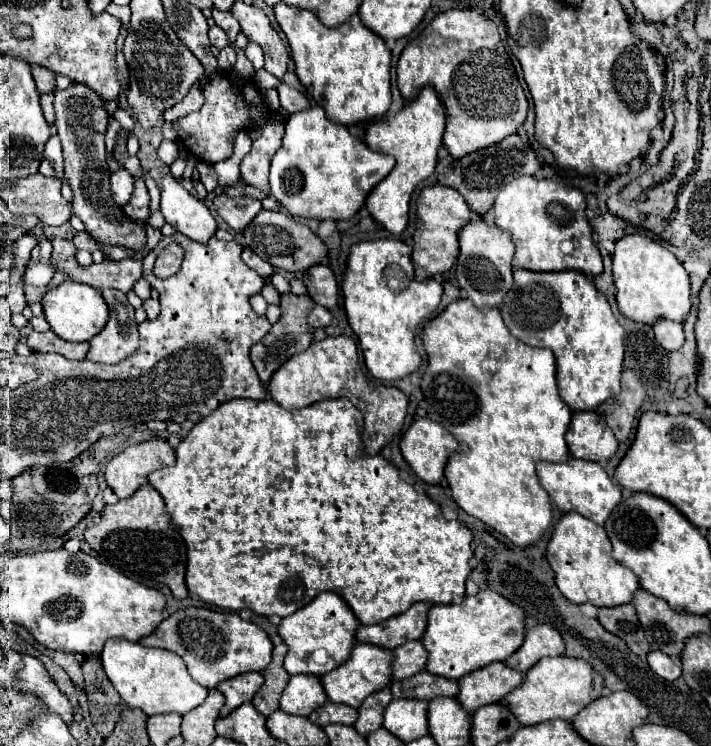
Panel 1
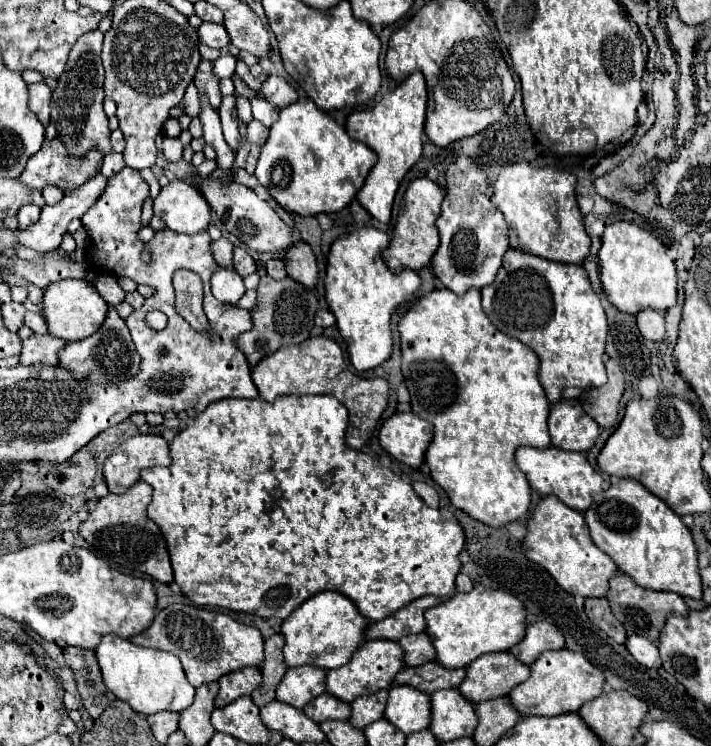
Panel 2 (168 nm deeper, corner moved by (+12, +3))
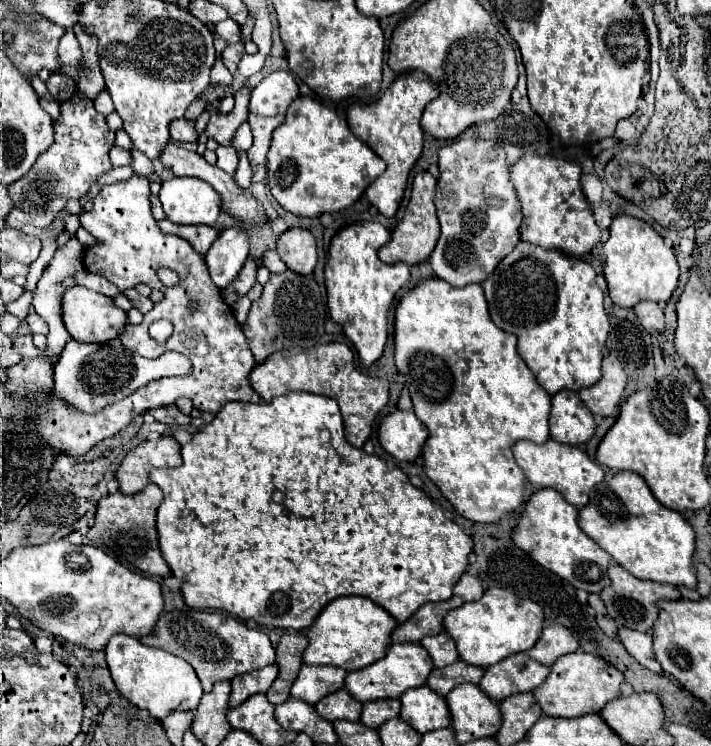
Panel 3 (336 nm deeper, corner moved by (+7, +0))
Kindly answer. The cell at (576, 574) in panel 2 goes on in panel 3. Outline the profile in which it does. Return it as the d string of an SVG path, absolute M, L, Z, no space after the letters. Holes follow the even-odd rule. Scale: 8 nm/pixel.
M537 490L525 510L523 516L513 530L513 542L525 554L529 554L537 564L555 572L563 580L567 580L577 590L585 590L589 594L599 594L603 588L611 584L607 576L607 568L611 564L611 556L593 542L581 528L579 528L579 514L573 504L569 504L559 492L555 490Z

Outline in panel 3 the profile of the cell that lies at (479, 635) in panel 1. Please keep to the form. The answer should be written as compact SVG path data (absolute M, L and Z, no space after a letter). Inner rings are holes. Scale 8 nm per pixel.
M489 588L481 600L465 602L463 606L451 610L445 616L443 626L455 640L457 654L463 662L487 668L505 656L529 650L537 642L543 626L543 608L533 600L521 600L513 592Z

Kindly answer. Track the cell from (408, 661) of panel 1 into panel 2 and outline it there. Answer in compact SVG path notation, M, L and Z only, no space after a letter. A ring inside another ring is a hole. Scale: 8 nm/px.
M426 633L406 635L400 639L400 645L404 649L404 659L406 659L408 667L418 667L418 665L424 665L424 663L436 659L432 639Z

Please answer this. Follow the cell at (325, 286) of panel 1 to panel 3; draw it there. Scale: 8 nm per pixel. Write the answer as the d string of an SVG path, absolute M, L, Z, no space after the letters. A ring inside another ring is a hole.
M289 228L277 240L277 254L289 270L311 276L317 264L317 244L309 230Z

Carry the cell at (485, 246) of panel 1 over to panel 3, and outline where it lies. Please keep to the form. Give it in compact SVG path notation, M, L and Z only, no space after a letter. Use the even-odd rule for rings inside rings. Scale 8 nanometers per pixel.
M457 138L439 150L439 170L441 170L441 176L437 182L435 206L437 206L437 216L441 222L441 236L429 258L429 264L435 276L449 282L451 286L461 288L467 284L481 284L493 274L497 264L517 246L519 224L523 220L521 204L509 180L505 150L495 142L475 140L475 138L467 138L467 140Z

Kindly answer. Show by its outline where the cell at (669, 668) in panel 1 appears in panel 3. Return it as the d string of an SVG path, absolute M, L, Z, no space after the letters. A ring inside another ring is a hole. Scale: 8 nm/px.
M629 628L619 630L619 640L623 642L623 646L627 648L627 652L641 662L645 668L653 670L653 672L663 672L661 664L655 660L655 652L653 652L653 640L651 634L641 634L641 632L633 632Z

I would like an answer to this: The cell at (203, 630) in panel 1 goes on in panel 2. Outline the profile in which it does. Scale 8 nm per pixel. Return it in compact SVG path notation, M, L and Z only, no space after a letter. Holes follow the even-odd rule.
M170 605L154 617L152 625L130 639L142 647L170 651L180 657L186 677L194 687L208 681L218 681L222 675L242 667L260 667L264 661L264 639L256 627L234 621L220 611L198 609L194 605Z

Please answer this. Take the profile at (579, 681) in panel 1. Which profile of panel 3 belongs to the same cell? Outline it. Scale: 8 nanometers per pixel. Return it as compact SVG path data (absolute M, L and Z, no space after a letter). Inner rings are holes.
M571 652L557 658L557 662L551 666L547 680L533 690L533 696L545 716L577 718L599 712L609 700L617 698L621 682L621 672L617 672L617 668L613 668L605 660L587 652Z

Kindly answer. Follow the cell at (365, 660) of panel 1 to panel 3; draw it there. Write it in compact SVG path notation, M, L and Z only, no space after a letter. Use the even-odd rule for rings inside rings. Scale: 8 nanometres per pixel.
M389 644L385 656L361 670L349 672L345 676L345 690L359 700L359 702L371 702L381 698L399 698L405 690L425 684L425 676L433 670L433 664L429 660L429 654L421 644Z

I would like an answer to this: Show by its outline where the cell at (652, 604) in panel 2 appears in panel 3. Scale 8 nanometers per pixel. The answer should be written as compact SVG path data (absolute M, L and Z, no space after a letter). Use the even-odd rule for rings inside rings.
M613 564L609 568L609 578L611 578L611 586L601 592L601 600L605 602L605 608L607 608L609 616L613 616L613 620L617 622L619 628L631 628L631 630L649 634L653 630L653 624L655 624L657 616L659 616L657 604L661 600L679 600L681 598L679 590L675 586L635 578L633 574L629 574L619 564Z

